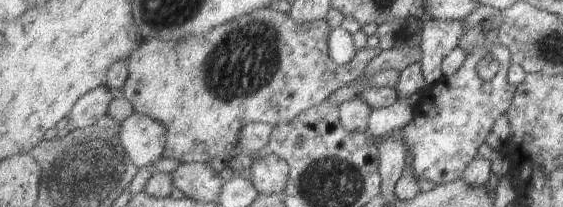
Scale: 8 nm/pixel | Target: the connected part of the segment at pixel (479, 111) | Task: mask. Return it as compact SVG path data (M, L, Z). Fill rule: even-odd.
M492 45L491 51L474 48L455 74L420 92L420 101L413 107L416 117L400 129L403 131L405 146L412 154L412 167L417 176L436 185L463 179L465 171L478 155L478 147L486 141L495 121L513 106L517 86L509 80L511 61L510 50L503 45ZM489 52L494 54L499 69L491 81L484 82L476 71L476 65Z

